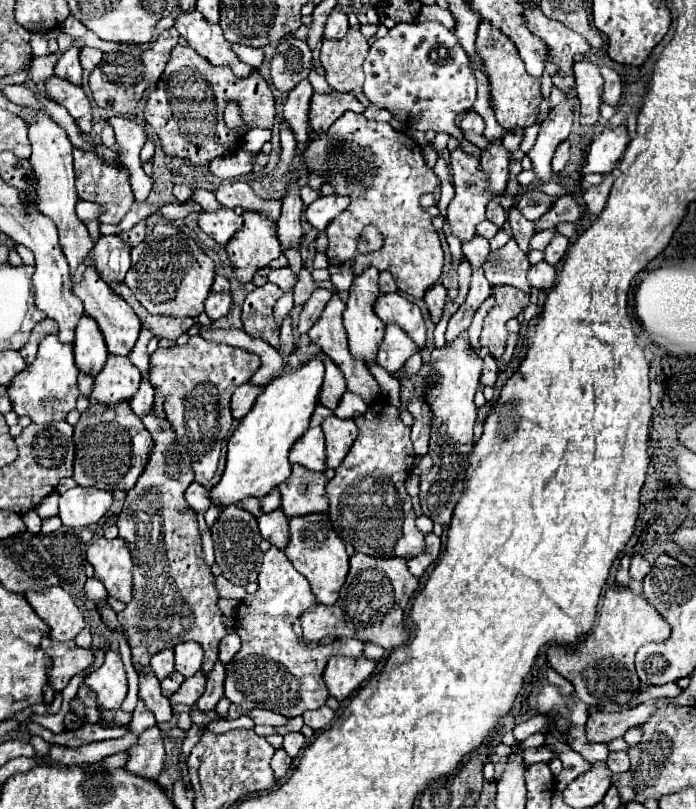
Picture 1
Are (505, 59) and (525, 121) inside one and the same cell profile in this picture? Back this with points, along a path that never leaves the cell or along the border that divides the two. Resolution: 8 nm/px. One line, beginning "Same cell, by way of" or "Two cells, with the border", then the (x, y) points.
Same cell, by way of (512, 91)

